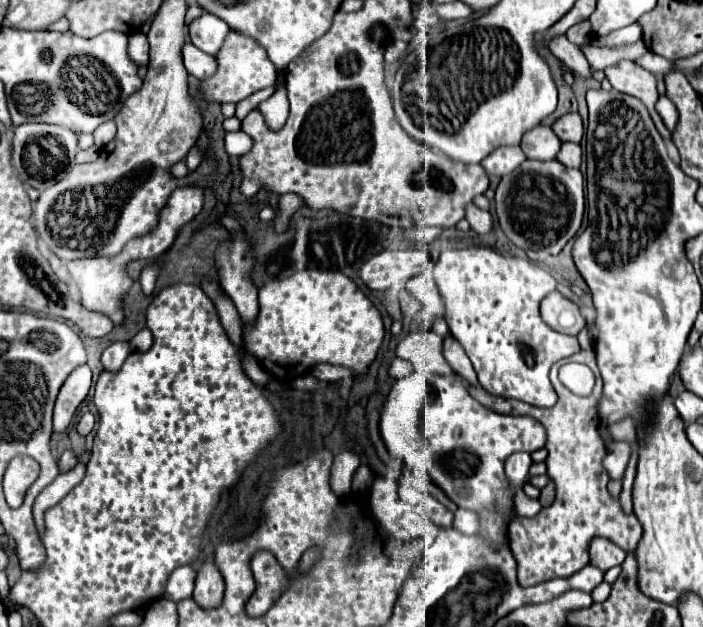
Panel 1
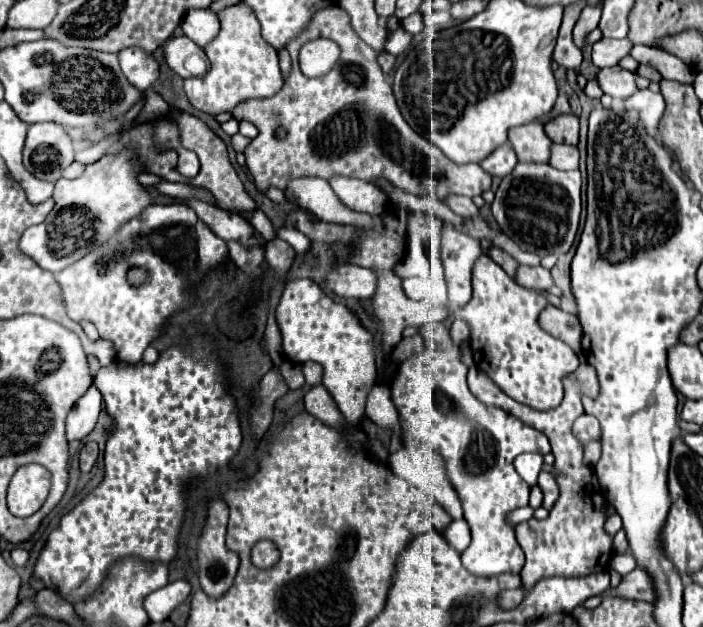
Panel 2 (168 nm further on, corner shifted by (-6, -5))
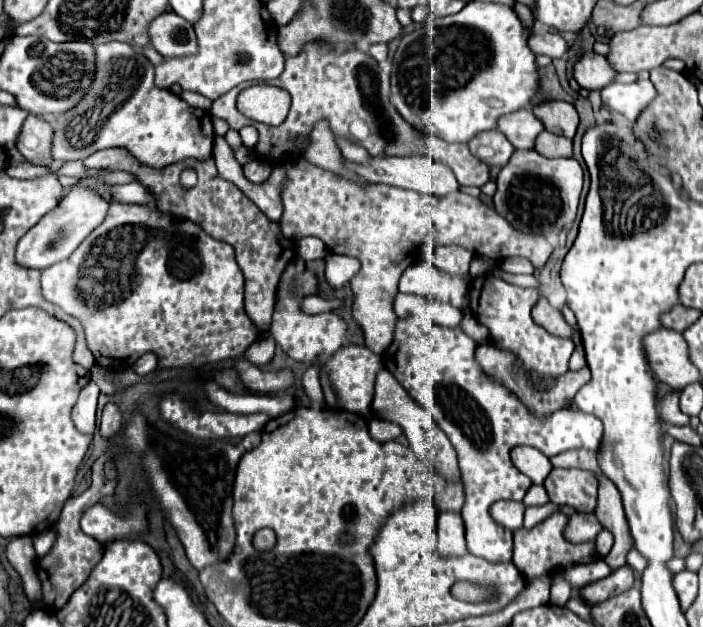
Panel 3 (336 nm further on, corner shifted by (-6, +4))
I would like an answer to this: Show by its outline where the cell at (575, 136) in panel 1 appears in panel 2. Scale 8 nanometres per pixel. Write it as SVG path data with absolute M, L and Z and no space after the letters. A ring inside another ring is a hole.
M561 114L545 124L545 134L553 142L577 144L579 140L579 118L573 114Z

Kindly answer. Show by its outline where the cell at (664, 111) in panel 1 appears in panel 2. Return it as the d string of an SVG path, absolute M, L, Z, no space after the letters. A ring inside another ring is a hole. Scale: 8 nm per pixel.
M639 90L635 92L635 96L629 96L625 100L625 108L635 110L639 114L639 120L645 124L645 128L657 128L665 112L665 100L659 92Z

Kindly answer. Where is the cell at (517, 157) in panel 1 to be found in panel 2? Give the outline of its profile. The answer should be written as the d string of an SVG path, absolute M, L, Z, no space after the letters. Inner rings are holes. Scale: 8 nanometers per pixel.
M501 144L499 148L495 148L495 152L491 152L491 156L479 162L479 166L485 172L489 172L491 176L499 176L499 178L511 174L515 164L517 164L517 156L509 144Z

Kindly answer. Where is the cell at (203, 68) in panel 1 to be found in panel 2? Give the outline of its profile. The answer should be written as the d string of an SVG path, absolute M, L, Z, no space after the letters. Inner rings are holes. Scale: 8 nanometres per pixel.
M171 36L169 40L165 40L163 44L163 58L167 62L167 66L179 74L181 78L187 78L187 70L185 70L185 58L191 54L199 54L203 60L207 60L205 52L193 42L187 40L187 36Z

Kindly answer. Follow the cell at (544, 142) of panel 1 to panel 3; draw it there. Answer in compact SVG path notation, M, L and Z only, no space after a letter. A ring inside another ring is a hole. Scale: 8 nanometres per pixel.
M529 109L503 115L503 119L497 123L497 129L511 141L515 149L533 149L537 135L545 131L543 123Z

